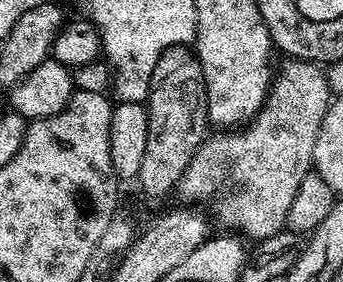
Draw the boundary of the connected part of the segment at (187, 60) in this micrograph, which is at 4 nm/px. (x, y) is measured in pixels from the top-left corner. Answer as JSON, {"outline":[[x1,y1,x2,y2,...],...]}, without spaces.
{"outline":[[184,46,165,50,152,72,148,97,144,103,148,112,148,141,136,182,142,185,148,197,166,198,173,190,179,189,192,156,208,134,205,101,206,85,202,80,202,65,195,51]]}

